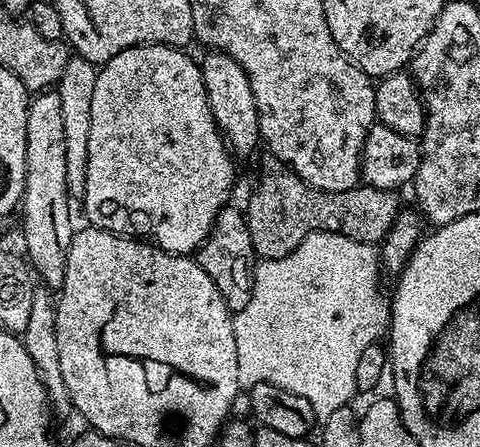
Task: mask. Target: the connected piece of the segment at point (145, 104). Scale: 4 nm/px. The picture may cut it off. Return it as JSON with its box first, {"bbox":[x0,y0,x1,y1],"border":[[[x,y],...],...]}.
{"bbox":[82,44,235,256],"border":[[[138,44],[135,48],[121,50],[107,64],[97,71],[97,86],[93,86],[93,114],[89,126],[89,158],[87,159],[87,190],[82,193],[83,208],[87,211],[86,223],[92,228],[105,228],[108,232],[120,234],[136,234],[143,237],[146,232],[155,232],[159,240],[163,240],[163,249],[174,252],[177,256],[191,256],[198,253],[199,247],[205,243],[219,217],[219,211],[232,199],[231,187],[235,184],[235,164],[227,142],[219,133],[217,122],[213,118],[213,110],[209,106],[209,98],[205,94],[203,70],[187,57],[186,51],[170,48],[164,44]]]}

